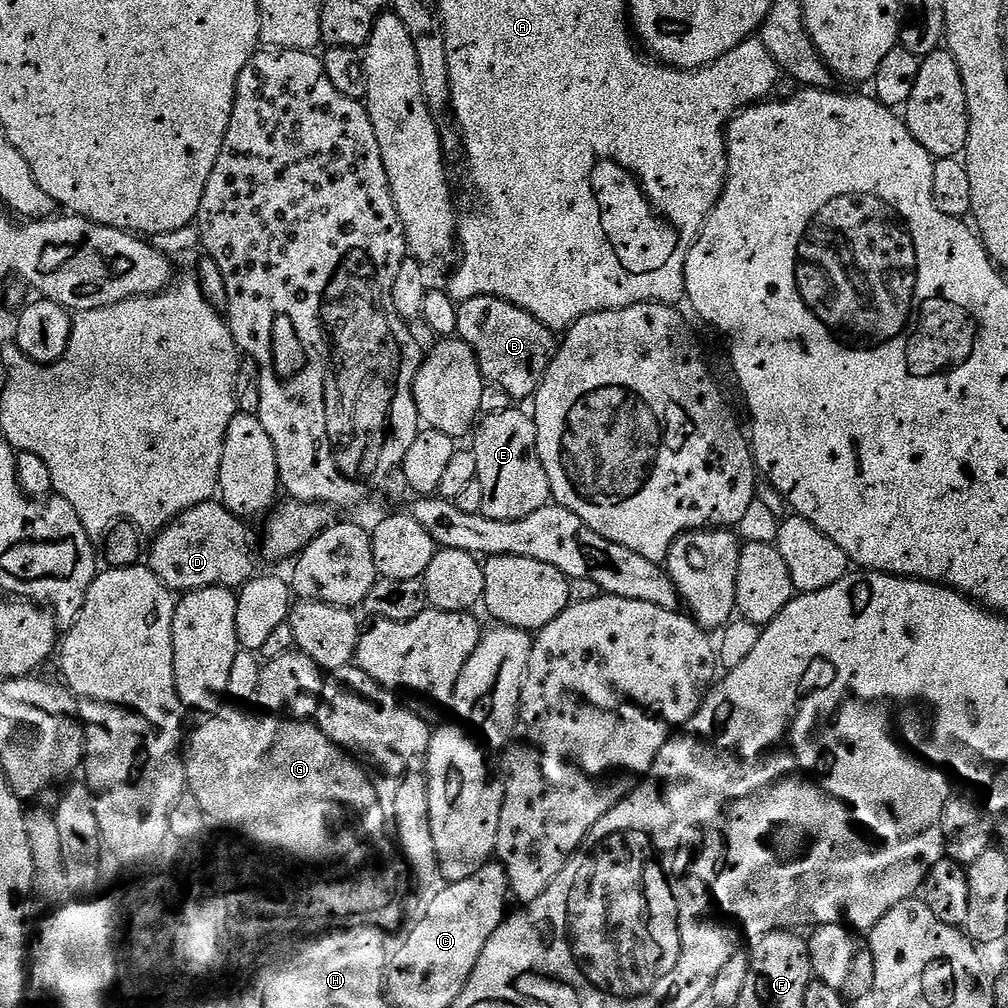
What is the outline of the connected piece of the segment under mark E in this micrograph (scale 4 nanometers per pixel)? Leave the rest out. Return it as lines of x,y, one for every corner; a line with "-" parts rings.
513,406
502,414
484,416
474,432
476,441
470,444
470,451
474,453
478,462
476,480
482,482
482,512
486,518
495,520
526,518
526,514
534,514
534,510
542,510
552,500
550,478
546,478
542,458
536,449
536,421
529,413
527,416
526,413
519,412
518,408

